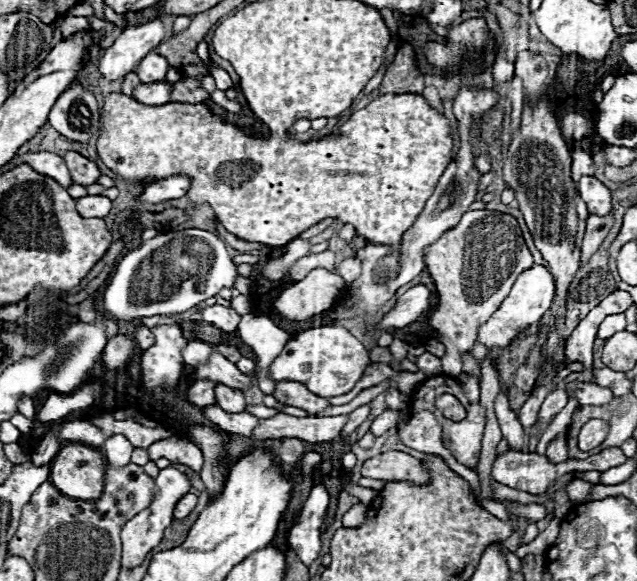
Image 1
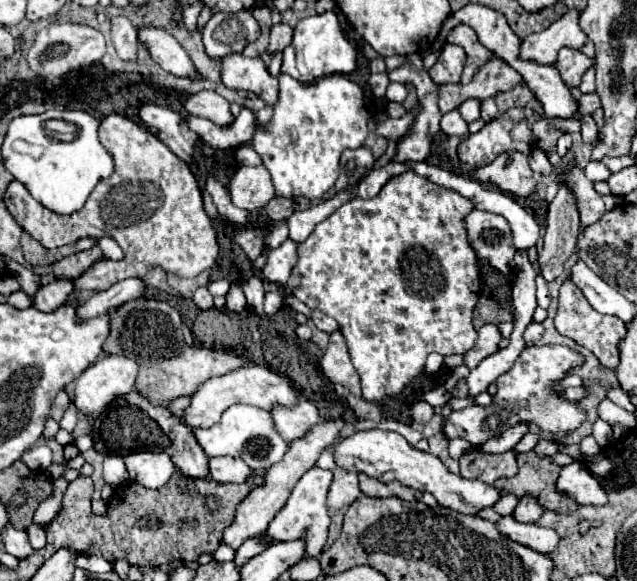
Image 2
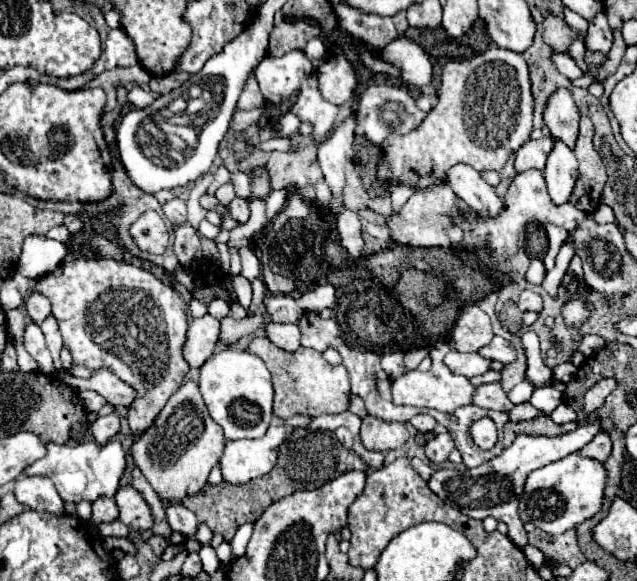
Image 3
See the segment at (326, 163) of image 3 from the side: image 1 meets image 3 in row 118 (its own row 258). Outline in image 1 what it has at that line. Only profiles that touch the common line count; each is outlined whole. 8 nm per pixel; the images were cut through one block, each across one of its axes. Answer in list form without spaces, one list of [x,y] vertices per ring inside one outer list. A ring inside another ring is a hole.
[[[344,258],[340,264],[338,264],[338,268],[336,268],[336,272],[346,280],[346,282],[352,282],[354,278],[358,278],[360,276],[360,262],[358,262],[358,258]]]

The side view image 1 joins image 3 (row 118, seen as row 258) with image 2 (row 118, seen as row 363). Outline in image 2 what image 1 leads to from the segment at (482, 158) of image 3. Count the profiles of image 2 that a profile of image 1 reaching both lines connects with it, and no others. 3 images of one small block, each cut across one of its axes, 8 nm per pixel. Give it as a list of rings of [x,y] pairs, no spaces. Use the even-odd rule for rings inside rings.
[[[458,110],[446,112],[442,116],[442,120],[440,120],[440,128],[448,136],[466,136],[468,134],[468,124],[462,120],[462,116],[458,114]]]

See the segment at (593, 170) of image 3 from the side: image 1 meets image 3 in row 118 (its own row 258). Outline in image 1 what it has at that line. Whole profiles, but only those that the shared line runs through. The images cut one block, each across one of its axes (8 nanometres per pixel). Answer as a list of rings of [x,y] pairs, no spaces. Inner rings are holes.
[[[612,214],[610,216],[588,216],[588,222],[586,222],[586,232],[584,232],[584,240],[582,240],[582,246],[580,246],[580,252],[582,252],[582,262],[588,262],[592,258],[592,254],[598,250],[598,246],[604,242],[608,230],[612,228]]]

